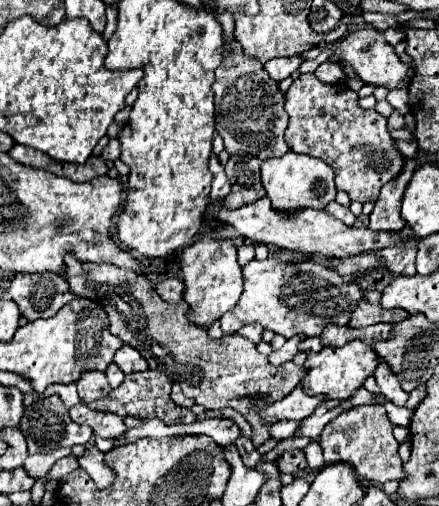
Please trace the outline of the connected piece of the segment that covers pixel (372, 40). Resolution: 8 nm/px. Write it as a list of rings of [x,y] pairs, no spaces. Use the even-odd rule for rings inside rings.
[[[364,28],[350,32],[346,38],[332,44],[332,56],[330,62],[336,62],[340,66],[352,66],[352,70],[366,82],[374,86],[386,86],[386,88],[406,88],[408,80],[412,78],[412,68],[402,64],[398,56],[394,54],[394,48],[386,42],[384,34],[376,32],[374,28]]]

